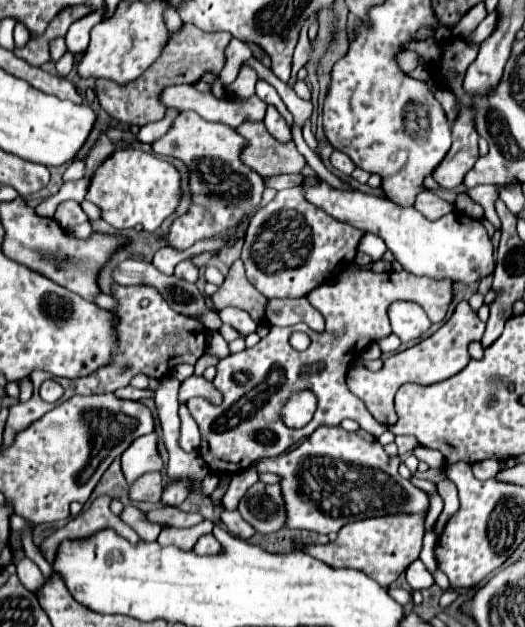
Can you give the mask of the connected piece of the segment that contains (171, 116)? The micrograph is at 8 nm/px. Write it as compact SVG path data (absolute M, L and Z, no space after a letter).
M167 108L163 120L141 126L141 130L139 130L139 134L137 134L137 140L147 142L147 144L153 144L155 140L159 140L161 136L165 136L165 134L169 132L169 128L173 126L173 122L175 122L177 116L179 116L179 110L177 110L177 108Z

